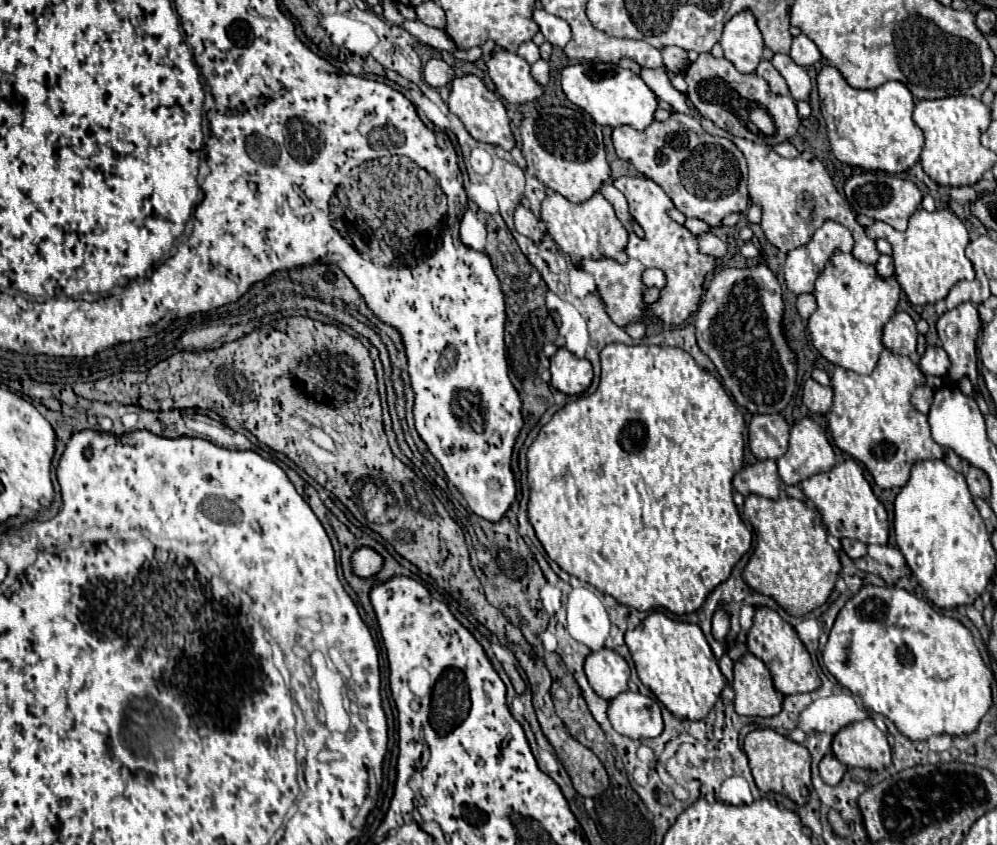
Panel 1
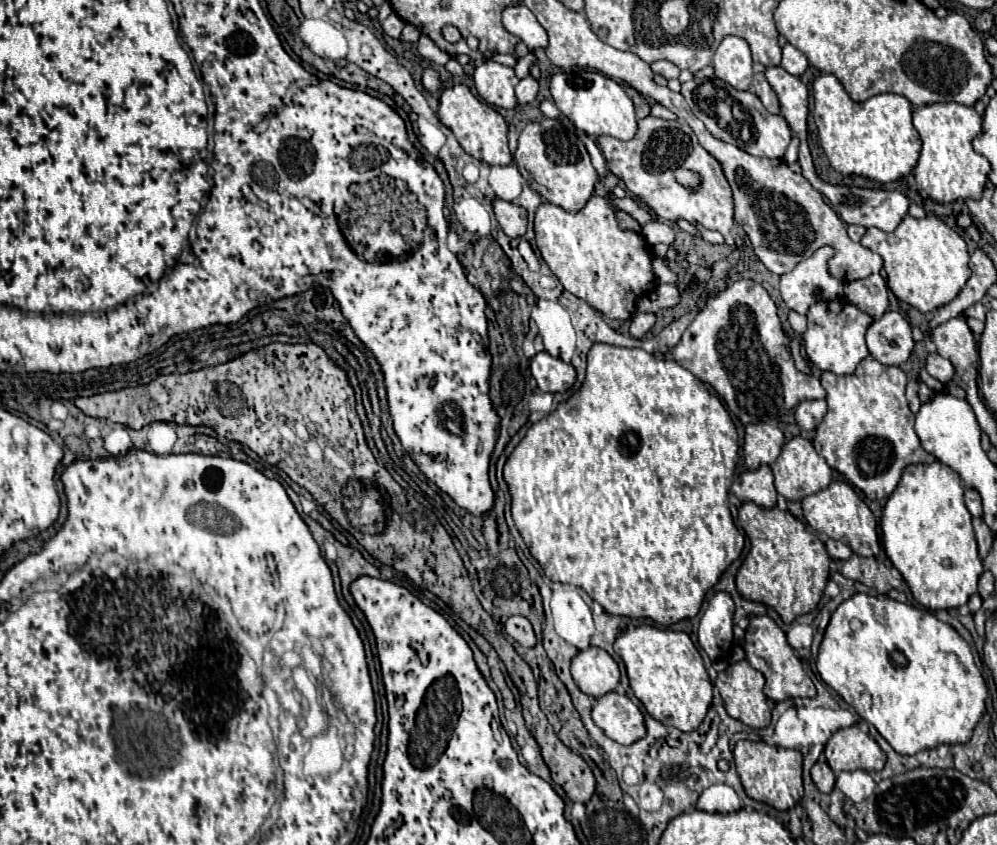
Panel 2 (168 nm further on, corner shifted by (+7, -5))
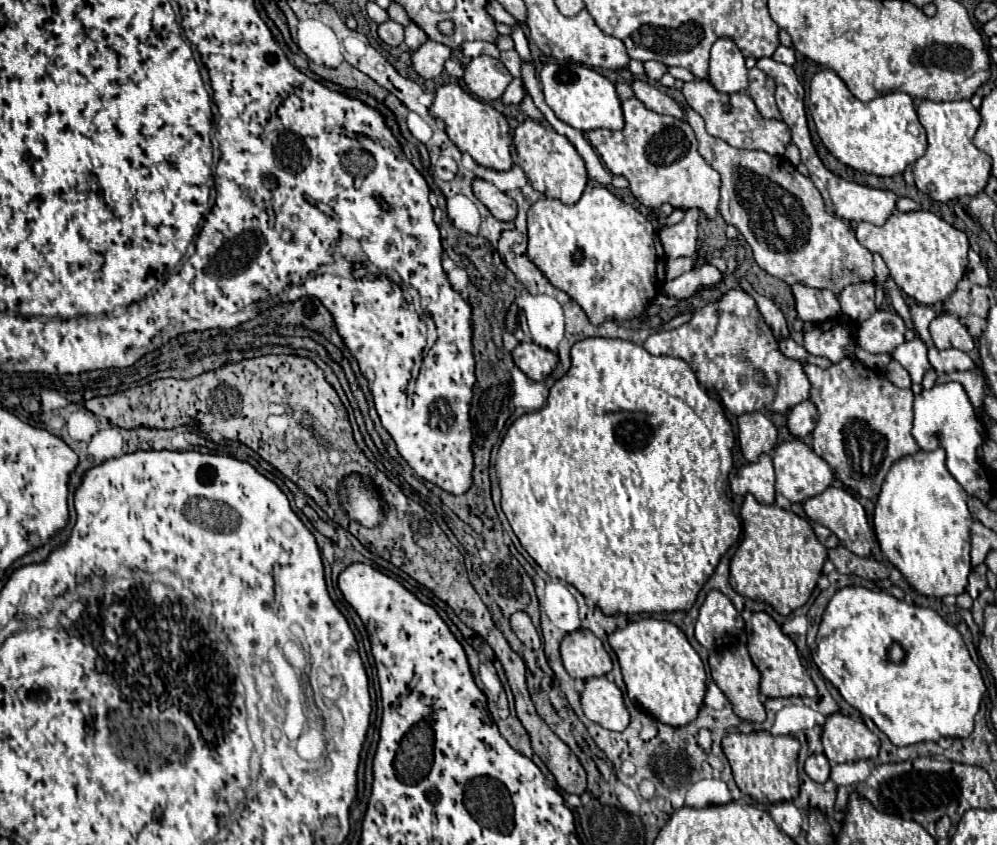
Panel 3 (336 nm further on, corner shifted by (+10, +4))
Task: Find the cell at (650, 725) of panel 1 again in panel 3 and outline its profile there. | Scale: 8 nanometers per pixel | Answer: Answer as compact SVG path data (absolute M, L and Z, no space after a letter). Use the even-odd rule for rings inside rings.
M599 676L599 678L587 678L585 680L585 690L581 692L581 706L583 712L589 720L601 724L607 730L615 730L621 732L629 726L629 712L623 704L623 694L621 690L615 686L615 682L607 680L607 676Z

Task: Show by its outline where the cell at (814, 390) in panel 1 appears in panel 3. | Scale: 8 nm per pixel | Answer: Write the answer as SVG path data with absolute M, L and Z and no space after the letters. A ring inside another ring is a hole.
M805 400L797 406L791 408L789 412L789 420L787 420L787 428L795 438L807 438L817 422L817 410L815 404L811 400Z

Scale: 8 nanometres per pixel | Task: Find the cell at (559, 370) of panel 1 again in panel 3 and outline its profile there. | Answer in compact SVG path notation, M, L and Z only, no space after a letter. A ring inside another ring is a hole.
M521 342L515 350L513 350L513 362L515 366L527 374L531 380L541 382L545 380L553 368L559 364L559 358L555 352L543 350L541 346L537 346L535 342Z

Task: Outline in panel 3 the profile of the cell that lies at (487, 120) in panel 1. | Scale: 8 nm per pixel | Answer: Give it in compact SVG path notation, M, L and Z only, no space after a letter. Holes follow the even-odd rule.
M443 84L435 92L435 100L429 108L433 118L439 118L445 122L445 132L451 138L451 142L461 150L471 154L471 158L487 168L487 170L509 170L513 166L511 154L509 154L509 124L501 112L497 112L493 106L479 102L471 94L467 94L459 84Z

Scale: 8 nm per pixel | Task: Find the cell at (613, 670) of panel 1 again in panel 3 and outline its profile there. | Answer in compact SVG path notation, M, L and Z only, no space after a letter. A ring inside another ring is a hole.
M579 628L563 638L561 658L567 674L579 680L605 676L613 666L601 640L587 628Z

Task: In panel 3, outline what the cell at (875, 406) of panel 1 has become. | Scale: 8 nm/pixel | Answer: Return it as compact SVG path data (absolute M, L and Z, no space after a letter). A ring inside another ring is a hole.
M843 358L827 370L805 362L803 372L811 382L809 400L819 412L813 430L815 454L831 466L845 488L875 500L891 464L919 452L911 436L913 392L893 386L881 372L861 366L855 358Z

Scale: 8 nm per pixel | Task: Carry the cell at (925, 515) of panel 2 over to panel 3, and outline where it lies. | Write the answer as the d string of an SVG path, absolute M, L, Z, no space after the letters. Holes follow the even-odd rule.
M943 448L931 450L931 452L919 450L913 456L905 456L897 460L887 472L887 478L877 496L875 514L873 514L873 528L883 556L905 576L905 580L919 594L933 596L933 598L943 598L947 594L957 596L965 592L967 576L971 572L969 550L971 550L972 521L972 516L967 510L967 492L949 474L945 466Z

